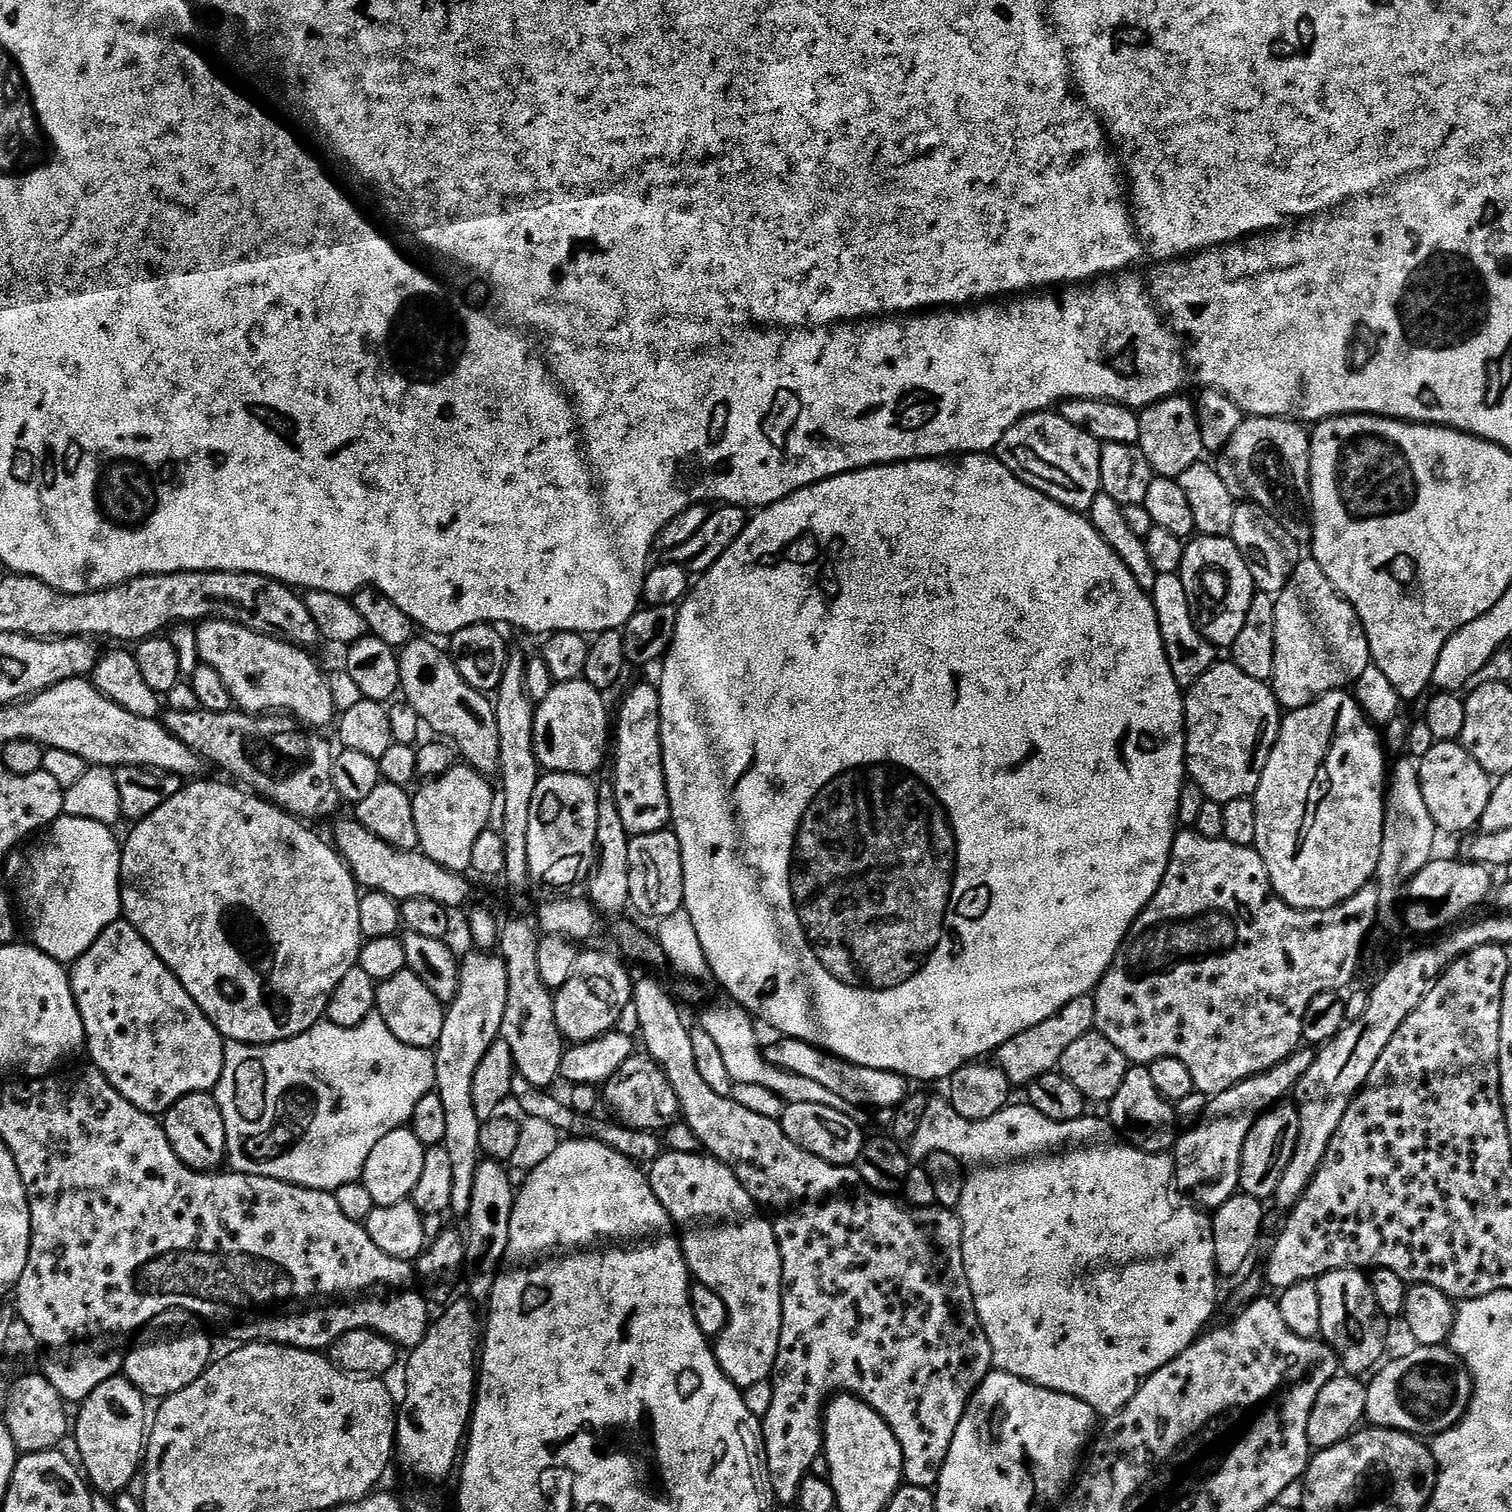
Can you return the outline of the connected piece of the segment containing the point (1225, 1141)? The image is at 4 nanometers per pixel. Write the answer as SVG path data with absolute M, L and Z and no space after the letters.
M1297 1050L1289 1060L1261 1076L1251 1076L1238 1086L1209 1099L1204 1116L1195 1128L1187 1129L1177 1139L1174 1149L1174 1184L1177 1189L1192 1188L1197 1205L1208 1210L1221 1208L1240 1186L1240 1159L1246 1140L1256 1121L1265 1112L1277 1107L1283 1096L1297 1091L1300 1079L1310 1070L1313 1053Z

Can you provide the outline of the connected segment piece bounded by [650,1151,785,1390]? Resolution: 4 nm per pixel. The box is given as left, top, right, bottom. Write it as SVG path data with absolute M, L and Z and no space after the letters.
M665 1151L650 1165L650 1183L676 1226L689 1273L726 1302L728 1325L714 1340L720 1369L741 1390L768 1380L778 1358L785 1285L771 1219L761 1215L736 1175L707 1154Z

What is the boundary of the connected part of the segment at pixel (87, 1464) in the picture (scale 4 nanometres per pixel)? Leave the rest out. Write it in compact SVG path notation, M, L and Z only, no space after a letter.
M118 1375L113 1378L113 1380L107 1380L102 1382L102 1386L98 1386L98 1390L94 1390L90 1394L90 1398L86 1398L79 1405L78 1411L80 1411L80 1417L75 1417L74 1420L74 1436L76 1432L76 1448L80 1451L79 1463L82 1465L83 1471L86 1473L87 1479L90 1481L91 1487L95 1489L97 1493L101 1496L106 1496L109 1498L116 1498L119 1492L124 1492L132 1484L132 1479L137 1479L138 1473L142 1468L142 1461L146 1456L146 1437L150 1431L150 1408L148 1412L149 1401L133 1386L127 1378L123 1375Z

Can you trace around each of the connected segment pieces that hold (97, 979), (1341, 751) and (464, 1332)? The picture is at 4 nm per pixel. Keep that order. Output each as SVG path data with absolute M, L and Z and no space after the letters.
M121 918L115 920L109 928L107 928L99 938L96 939L94 946L85 954L85 956L71 965L70 979L72 982L72 992L76 996L76 1004L80 1007L80 1013L84 1019L84 1034L86 1037L86 1048L90 1053L92 1051L92 1060L95 1067L100 1073L126 1097L134 1106L138 1106L138 1110L149 1112L151 1116L159 1117L165 1112L169 1112L174 1105L179 1102L182 1097L189 1096L195 1092L212 1092L222 1078L222 1070L224 1069L224 1046L225 1039L220 1032L206 1018L206 1014L194 1002L194 998L190 998L190 994L186 994L186 990L182 986L182 982L178 982L178 978L169 970L162 962L162 958L158 958L158 954L146 942L146 938L142 938L142 934L138 934L136 927L127 920Z
M1348 690L1328 692L1317 698L1313 704L1304 708L1291 709L1283 717L1280 726L1280 736L1272 748L1270 758L1266 762L1266 770L1262 774L1262 782L1258 786L1256 795L1256 809L1258 810L1258 838L1255 849L1259 852L1262 862L1266 862L1268 877L1272 883L1272 890L1280 899L1286 901L1292 908L1301 908L1307 912L1314 910L1326 910L1342 903L1346 898L1354 895L1359 888L1366 885L1376 876L1379 855L1382 854L1383 822L1386 793L1386 766L1384 770L1384 754L1386 748L1382 743L1382 736L1375 727L1369 726L1370 721L1360 708L1355 695Z
M457 1299L443 1309L444 1317L433 1323L426 1338L416 1348L407 1353L408 1369L404 1380L408 1383L402 1408L408 1411L408 1420L396 1421L396 1452L401 1464L412 1476L425 1480L428 1484L440 1484L448 1475L455 1473L462 1449L466 1444L468 1429L472 1423L472 1410L476 1407L476 1386L478 1383L478 1349L482 1344L482 1324L476 1321L476 1312L467 1299Z

